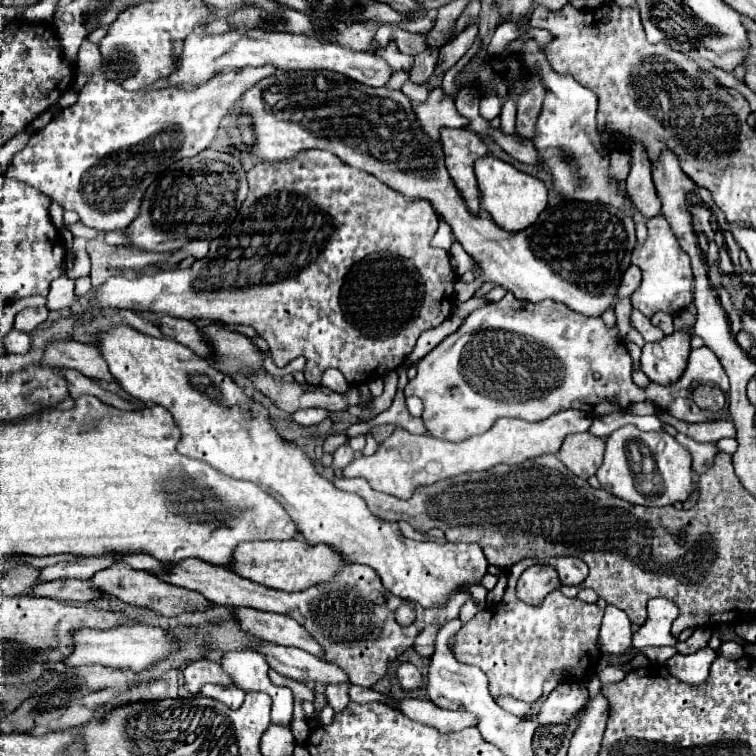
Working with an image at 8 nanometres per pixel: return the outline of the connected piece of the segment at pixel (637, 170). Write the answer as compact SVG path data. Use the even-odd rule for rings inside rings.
M630 143L632 169L626 179L626 193L634 199L634 205L644 217L654 217L660 213L662 203L658 201L654 183L652 183L652 163L642 143Z

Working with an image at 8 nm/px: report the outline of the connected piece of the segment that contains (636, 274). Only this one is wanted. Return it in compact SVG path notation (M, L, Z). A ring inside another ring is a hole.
M630 265L630 267L626 269L626 275L622 275L622 287L618 289L618 297L620 297L620 299L630 297L630 295L638 289L640 281L642 281L642 271L640 271L636 265Z

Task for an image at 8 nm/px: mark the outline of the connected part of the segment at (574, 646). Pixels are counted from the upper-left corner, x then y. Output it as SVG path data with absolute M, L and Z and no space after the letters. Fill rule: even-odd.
M578 557L560 559L522 559L508 571L508 587L500 603L480 609L454 635L452 653L458 663L480 667L490 681L490 695L514 697L518 701L534 703L544 695L544 683L552 673L560 673L564 681L588 679L600 661L598 631L604 611L598 605L580 599L568 599L558 589L546 595L542 605L534 607L516 597L516 581L526 565L550 565L558 571L560 583L579 585L588 575L588 567Z

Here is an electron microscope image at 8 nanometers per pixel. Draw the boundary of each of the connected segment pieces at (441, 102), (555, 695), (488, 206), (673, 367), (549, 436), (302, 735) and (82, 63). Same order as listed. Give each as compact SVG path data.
M436 87L434 91L430 91L428 99L414 107L414 113L416 113L424 133L432 141L440 139L438 131L444 125L448 125L448 127L466 127L466 119L458 115L452 95L446 95L442 87Z
M570 683L570 687L556 687L544 701L538 713L538 725L568 725L572 717L586 705L588 691L584 683Z
M484 155L474 163L478 187L482 193L482 205L492 215L492 219L506 231L518 231L530 223L534 223L540 211L546 207L546 187L540 179L518 171L514 165L500 161L494 155Z
M672 333L658 343L646 343L642 347L642 371L650 381L672 383L686 369L690 353L690 335Z
M574 409L550 415L548 419L534 421L534 423L522 421L522 419L498 419L486 433L474 435L460 443L444 441L438 437L412 435L396 427L396 431L386 441L380 443L374 455L350 461L348 467L344 467L344 477L364 477L370 483L370 487L382 493L390 493L398 499L410 499L420 487L438 483L442 479L450 479L450 477L472 473L472 471L486 471L500 463L514 465L530 457L556 453L566 435L588 431L590 423L592 423L590 415Z
M292 719L290 729L292 729L292 735L294 735L296 743L304 743L304 741L308 739L308 735L310 735L310 731L308 731L308 721L306 721L306 719Z
M84 39L80 49L78 49L78 71L80 73L84 73L84 71L96 73L100 69L100 65L102 65L102 57L100 57L98 45Z

